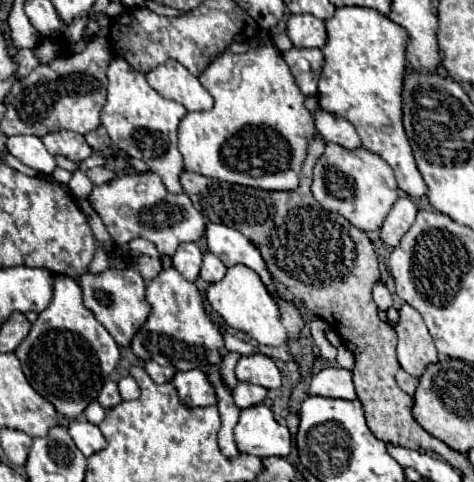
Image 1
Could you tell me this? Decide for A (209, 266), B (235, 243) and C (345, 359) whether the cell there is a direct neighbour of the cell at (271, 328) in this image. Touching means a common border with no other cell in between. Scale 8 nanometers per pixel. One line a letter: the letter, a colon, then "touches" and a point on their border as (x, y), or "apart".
A: touches (218, 280)
B: touches (256, 273)
C: apart

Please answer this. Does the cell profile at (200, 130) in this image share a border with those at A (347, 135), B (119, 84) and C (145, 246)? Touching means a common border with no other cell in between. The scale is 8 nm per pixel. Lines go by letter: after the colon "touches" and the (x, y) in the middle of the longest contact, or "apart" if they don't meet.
A: touches (315, 124)
B: touches (177, 142)
C: apart

